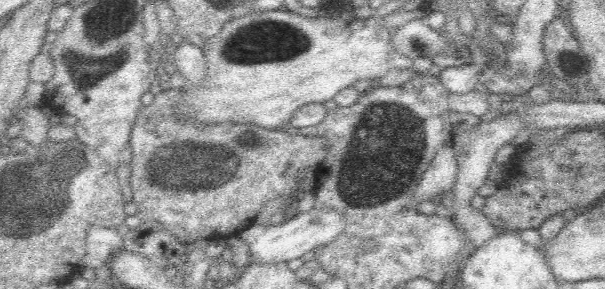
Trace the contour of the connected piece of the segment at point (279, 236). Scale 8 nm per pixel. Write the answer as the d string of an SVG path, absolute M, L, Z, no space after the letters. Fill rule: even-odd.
M313 207L307 213L298 214L281 225L252 224L237 235L248 243L251 261L261 264L278 264L303 257L315 247L331 243L337 235L344 231L345 227L345 219L338 211L327 208L317 211L317 208Z

